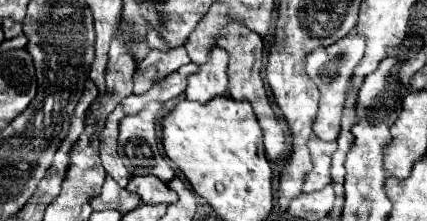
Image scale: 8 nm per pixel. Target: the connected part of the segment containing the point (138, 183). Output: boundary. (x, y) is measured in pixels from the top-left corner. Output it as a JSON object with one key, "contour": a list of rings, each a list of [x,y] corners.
{"contour":[[[133,177],[127,185],[127,191],[137,193],[145,205],[171,205],[177,201],[177,193],[173,193],[163,181],[157,181],[155,177]]]}

